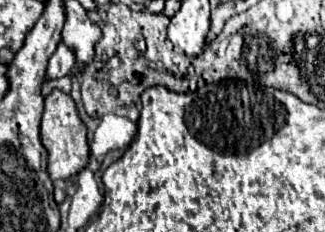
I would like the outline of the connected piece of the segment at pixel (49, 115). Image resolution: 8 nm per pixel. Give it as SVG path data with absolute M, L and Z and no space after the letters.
M53 91L45 97L45 109L41 119L41 141L49 153L49 175L53 181L69 179L77 175L89 161L89 145L87 145L87 129L77 115L73 99L63 91Z

